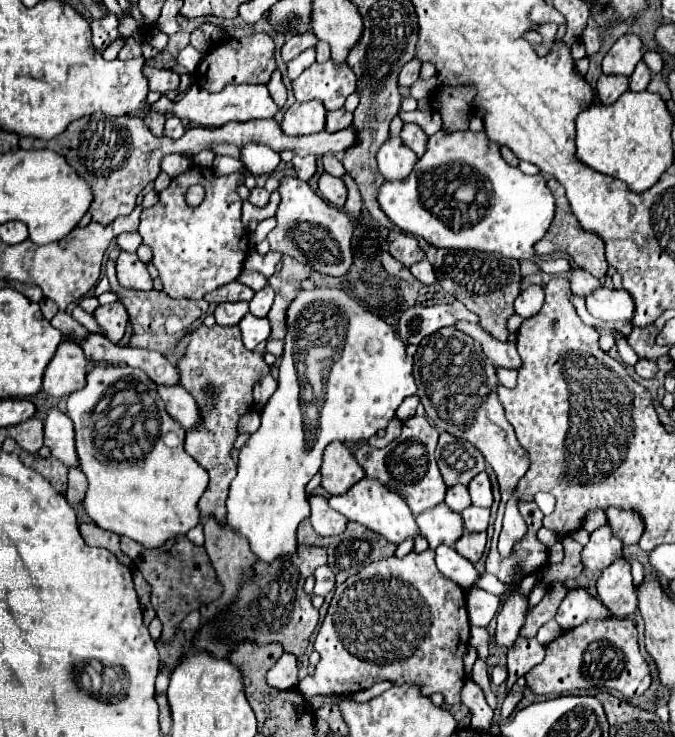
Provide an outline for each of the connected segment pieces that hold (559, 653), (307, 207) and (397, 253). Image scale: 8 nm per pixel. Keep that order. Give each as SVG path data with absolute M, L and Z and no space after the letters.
M607 617L607 619L587 619L583 625L565 631L561 637L557 637L555 641L551 641L545 647L547 655L543 659L543 663L539 663L537 667L533 667L525 677L527 677L527 687L537 693L537 695L559 695L559 693L567 693L573 689L615 689L619 691L625 699L633 699L633 697L641 697L649 685L651 685L651 671L647 661L643 659L639 645L637 645L637 627L629 617Z
M297 177L281 179L281 203L277 209L277 227L267 235L271 251L291 255L301 263L315 265L317 271L333 277L345 275L353 265L351 235L353 225L345 211L323 201L305 181Z
M391 231L387 237L387 245L389 245L389 253L405 267L411 267L413 263L417 263L425 257L423 249L419 247L419 243L413 235L403 235L399 231Z

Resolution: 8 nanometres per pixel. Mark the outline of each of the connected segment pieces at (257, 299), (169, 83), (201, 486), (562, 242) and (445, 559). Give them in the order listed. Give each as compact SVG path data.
M267 285L265 289L261 289L261 291L257 291L255 293L255 297L251 299L251 313L255 315L255 317L267 317L267 313L269 313L269 309L271 309L271 305L273 305L273 289Z
M145 67L145 75L149 79L149 89L151 91L165 93L169 89L177 89L179 87L179 75L175 71L171 71L171 69Z
M109 365L109 367L93 367L85 377L85 387L73 391L67 399L67 415L75 423L75 443L81 471L85 473L89 487L83 499L83 507L87 515L105 531L115 535L125 535L147 549L159 549L169 539L177 535L187 535L189 529L199 525L199 499L207 487L207 475L201 471L199 463L185 453L185 431L183 427L165 411L165 403L155 397L161 435L153 445L153 451L141 459L117 461L103 455L93 443L93 409L103 399L109 387L113 387L119 379L129 377L129 371L136 371L136 379L147 386L148 391L156 390L156 384L148 380L141 369L127 365Z
M549 179L547 181L547 187L551 189L553 197L555 197L555 205L557 205L557 211L555 211L555 219L549 227L549 231L545 233L545 237L541 241L535 243L535 253L539 257L545 257L545 255L551 255L551 253L565 253L569 255L579 267L585 267L585 271L589 271L593 277L597 279L603 279L607 275L607 259L605 259L605 243L601 241L599 235L591 233L591 231L585 231L577 217L573 215L571 207L569 207L569 201L565 197L565 189L561 187L561 183L557 179Z
M439 545L435 549L435 553L437 553L437 557L435 557L437 569L447 579L453 579L461 587L473 587L479 573L465 557L461 557L453 547L447 547L447 545Z

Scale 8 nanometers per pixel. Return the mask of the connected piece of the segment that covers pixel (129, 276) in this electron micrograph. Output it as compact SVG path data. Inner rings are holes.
M121 251L121 255L117 257L117 277L119 285L125 289L139 289L139 291L153 289L153 279L147 271L147 265L139 261L137 253Z

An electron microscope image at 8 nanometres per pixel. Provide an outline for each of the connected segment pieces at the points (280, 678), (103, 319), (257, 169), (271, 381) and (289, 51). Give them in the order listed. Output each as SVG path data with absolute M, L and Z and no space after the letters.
M283 653L281 659L267 671L265 675L267 685L277 687L277 689L291 689L297 681L297 659L295 655Z
M111 303L111 305L101 305L95 311L95 319L97 323L105 329L105 335L113 341L119 343L125 335L125 327L127 327L127 311L123 307L123 303Z
M247 143L241 147L241 163L251 175L263 175L263 173L273 173L279 165L279 153L273 151L271 147L263 143Z
M271 373L262 377L253 388L253 400L256 406L262 407L277 389L277 380Z
M307 31L307 33L303 33L303 35L293 35L293 37L287 39L285 45L281 47L281 55L283 55L283 59L289 63L291 59L295 59L295 57L297 57L299 53L303 53L305 49L315 47L315 43L317 43L317 37L315 37L311 31Z

